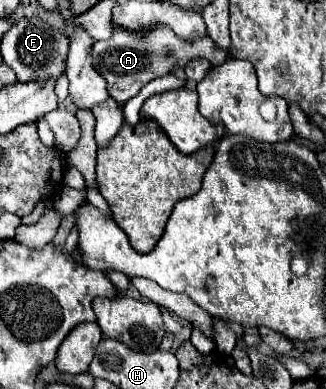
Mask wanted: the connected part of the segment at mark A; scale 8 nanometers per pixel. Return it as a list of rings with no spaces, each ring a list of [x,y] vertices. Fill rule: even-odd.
[[[155,25],[155,29],[147,33],[147,37],[135,37],[135,33],[127,33],[127,29],[115,29],[111,39],[107,39],[107,47],[103,47],[101,51],[101,61],[97,63],[97,69],[109,85],[109,95],[115,101],[125,103],[127,99],[135,97],[139,89],[151,79],[173,73],[177,67],[185,67],[197,57],[219,65],[227,59],[227,51],[217,47],[211,37],[199,37],[199,41],[183,41],[181,37],[175,37],[175,33],[167,29],[167,25]]]

